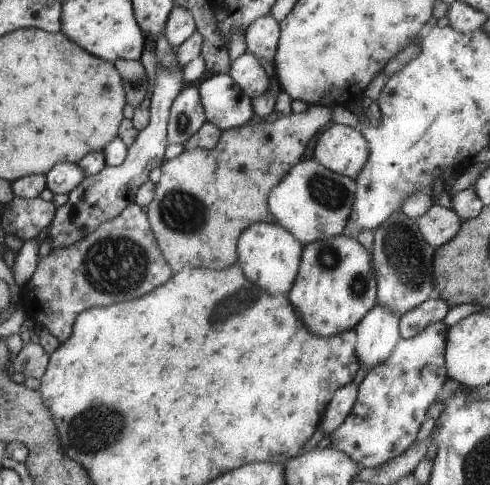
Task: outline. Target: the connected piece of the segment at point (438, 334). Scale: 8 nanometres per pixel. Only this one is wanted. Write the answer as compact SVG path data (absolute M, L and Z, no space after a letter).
M444 320L431 323L410 339L401 339L390 357L362 380L350 415L328 437L331 447L346 453L361 468L374 468L403 454L416 440L428 406L448 379L447 329Z

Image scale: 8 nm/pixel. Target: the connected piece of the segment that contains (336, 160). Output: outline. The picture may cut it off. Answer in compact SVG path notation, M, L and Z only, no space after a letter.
M334 122L318 137L314 158L326 169L354 179L367 163L370 145L358 129Z

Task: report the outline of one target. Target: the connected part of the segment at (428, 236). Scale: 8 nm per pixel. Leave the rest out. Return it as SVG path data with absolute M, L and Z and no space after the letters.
M434 204L431 210L417 220L424 241L435 250L448 243L460 229L463 221L448 208Z

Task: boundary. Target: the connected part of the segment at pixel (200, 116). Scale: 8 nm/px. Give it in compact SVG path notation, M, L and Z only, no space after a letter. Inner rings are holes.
M188 84L172 104L168 141L185 144L205 123L207 114L198 84Z

